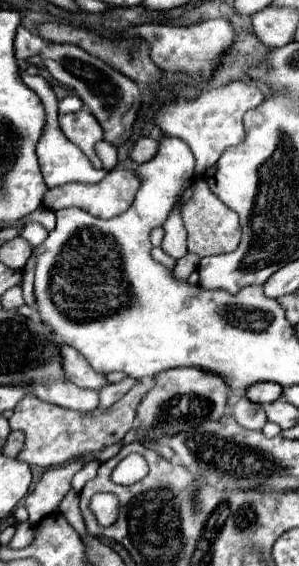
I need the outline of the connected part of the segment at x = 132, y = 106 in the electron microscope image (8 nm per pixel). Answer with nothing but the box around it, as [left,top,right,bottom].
[16,27,142,147]

